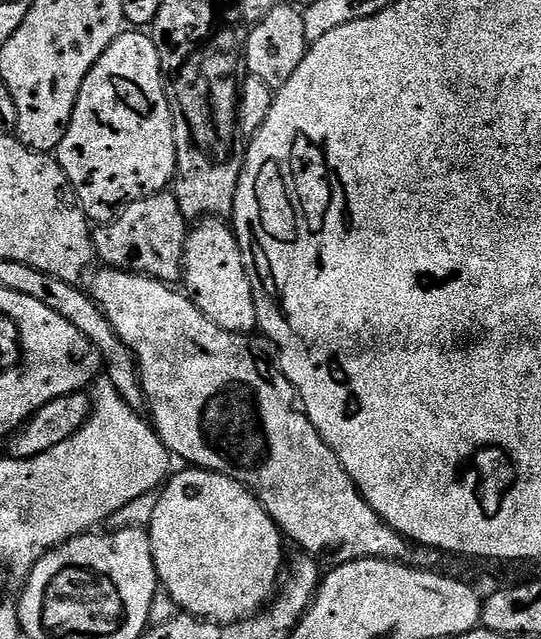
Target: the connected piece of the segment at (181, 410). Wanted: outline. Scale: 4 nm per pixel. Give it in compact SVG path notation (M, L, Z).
M89 269L85 273L82 279L83 289L88 297L92 298L100 307L100 311L108 317L114 332L118 332L122 344L126 344L126 348L130 348L130 352L136 358L136 365L140 371L140 383L144 389L144 400L147 409L152 409L150 421L156 427L156 434L162 440L162 444L169 454L175 456L179 461L181 458L184 464L189 467L212 470L215 474L225 474L238 480L243 486L247 486L256 495L257 500L264 505L270 517L276 521L276 527L285 539L291 545L293 542L294 545L301 546L304 549L301 551L305 555L317 560L329 558L329 563L332 564L353 562L363 558L384 558L387 562L401 562L404 566L414 566L418 570L436 570L439 567L438 564L442 558L441 551L432 546L421 546L405 538L393 526L381 520L378 512L374 512L374 508L370 508L370 504L360 494L359 488L346 472L346 468L342 468L338 456L334 456L332 449L324 443L322 436L316 431L314 424L308 419L308 415L304 413L301 403L297 399L296 389L292 387L288 377L280 371L279 365L274 364L273 359L272 362L268 359L268 353L273 353L274 347L267 338L252 334L235 334L218 328L218 324L214 324L214 320L206 320L206 316L193 304L187 293L181 292L179 289L176 291L176 288L173 288L169 283L160 282L157 278L147 278L144 274L132 274L129 270L96 269Z

